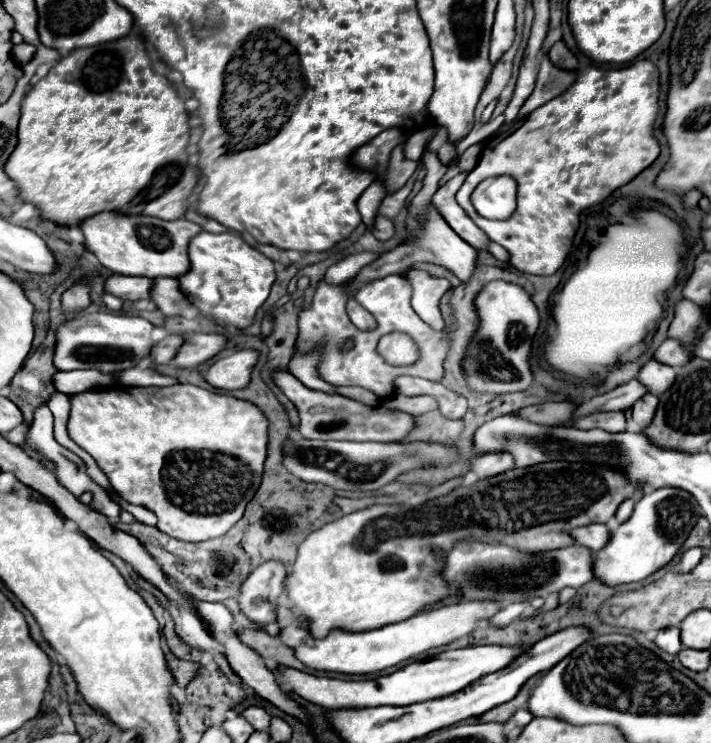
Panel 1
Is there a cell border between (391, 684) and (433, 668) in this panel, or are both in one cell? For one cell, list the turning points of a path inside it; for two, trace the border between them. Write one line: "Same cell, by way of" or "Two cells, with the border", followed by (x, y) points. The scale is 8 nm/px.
Same cell, by way of (421, 673)

